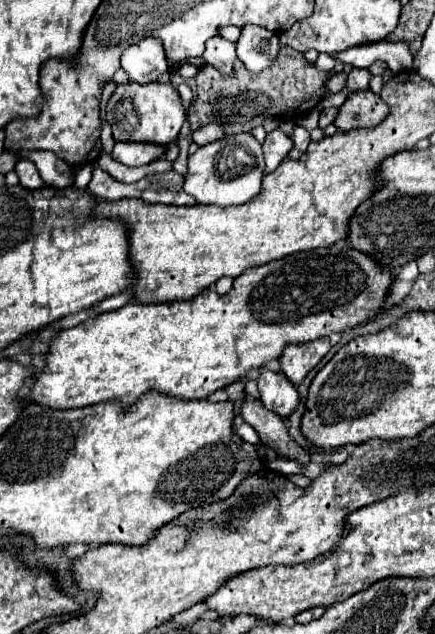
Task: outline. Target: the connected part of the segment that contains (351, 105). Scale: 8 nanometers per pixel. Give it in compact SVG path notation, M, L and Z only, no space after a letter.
M370 88L358 90L356 94L350 94L348 100L340 106L334 126L338 130L370 128L380 124L388 116L388 112L390 112L388 104Z

